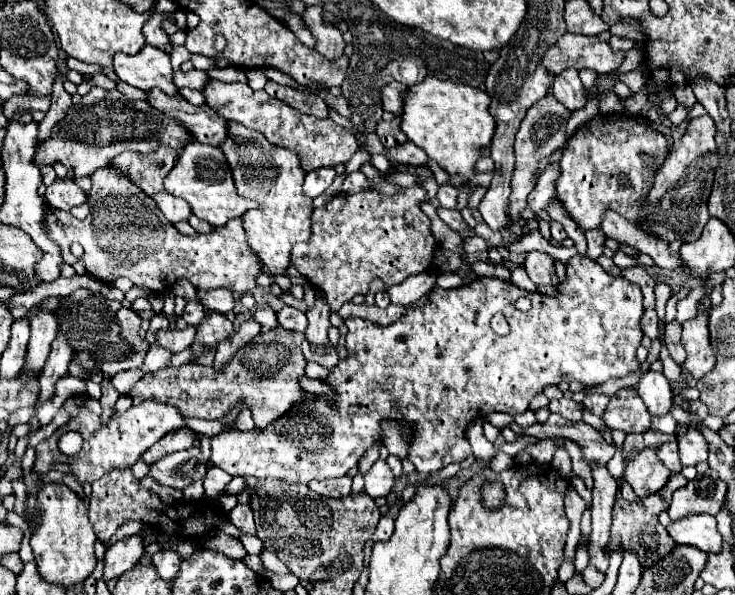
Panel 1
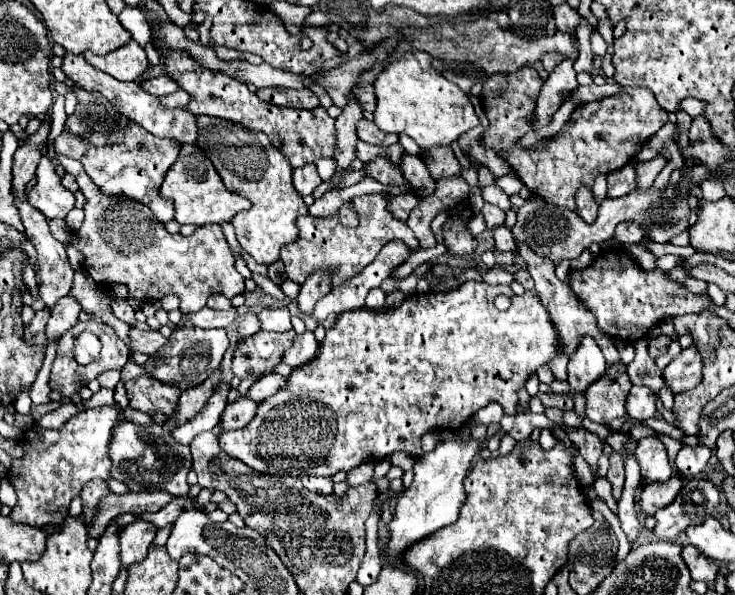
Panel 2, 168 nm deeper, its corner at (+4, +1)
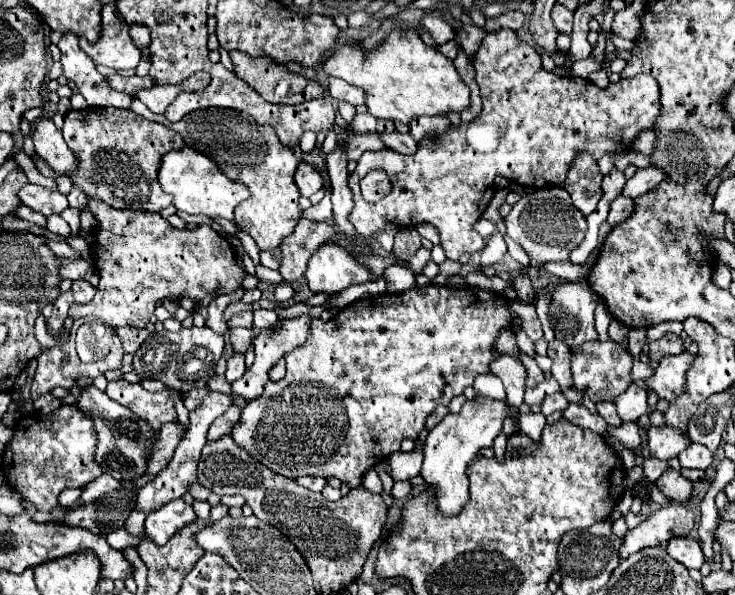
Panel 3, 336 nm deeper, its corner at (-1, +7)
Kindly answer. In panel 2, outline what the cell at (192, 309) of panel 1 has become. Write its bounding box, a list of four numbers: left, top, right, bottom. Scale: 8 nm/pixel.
[189,308,237,328]

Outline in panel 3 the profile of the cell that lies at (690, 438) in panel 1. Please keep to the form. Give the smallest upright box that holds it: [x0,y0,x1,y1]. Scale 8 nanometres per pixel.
[678,444,714,468]

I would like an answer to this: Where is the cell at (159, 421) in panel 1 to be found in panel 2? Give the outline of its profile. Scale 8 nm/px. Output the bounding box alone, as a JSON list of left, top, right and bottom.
[7,406,123,528]

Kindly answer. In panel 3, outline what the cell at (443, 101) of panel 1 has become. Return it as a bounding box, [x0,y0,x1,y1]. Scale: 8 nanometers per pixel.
[324,28,470,124]

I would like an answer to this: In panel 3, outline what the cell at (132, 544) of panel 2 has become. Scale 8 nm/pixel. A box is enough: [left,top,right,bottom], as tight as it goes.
[144,498,196,546]

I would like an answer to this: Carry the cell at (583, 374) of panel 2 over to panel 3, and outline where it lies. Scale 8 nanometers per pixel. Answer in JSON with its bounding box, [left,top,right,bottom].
[550,280,598,350]

